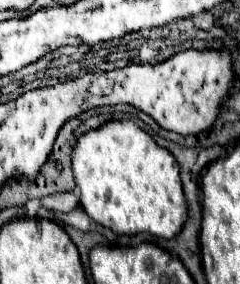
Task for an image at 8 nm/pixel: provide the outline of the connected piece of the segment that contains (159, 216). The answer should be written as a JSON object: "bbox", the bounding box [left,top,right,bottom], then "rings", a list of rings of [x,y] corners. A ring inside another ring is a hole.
{"bbox":[71,121,187,237],"rings":[[[107,121],[83,133],[71,151],[79,203],[99,225],[119,235],[153,233],[173,237],[187,217],[179,163],[133,121]]]}

